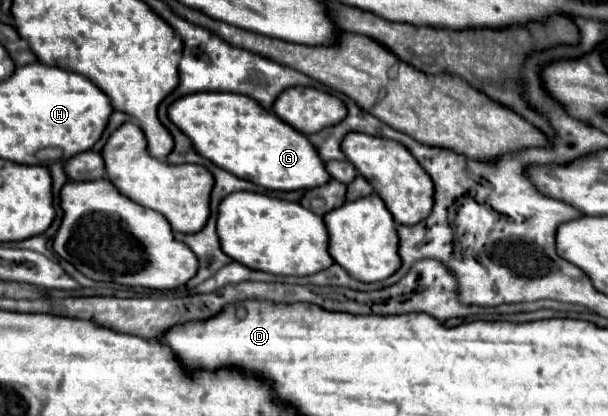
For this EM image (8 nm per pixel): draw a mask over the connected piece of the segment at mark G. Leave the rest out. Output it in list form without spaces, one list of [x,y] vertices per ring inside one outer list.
[[[232,92],[188,94],[170,104],[168,118],[192,140],[200,156],[256,186],[288,192],[316,188],[330,180],[310,140],[248,96]]]

